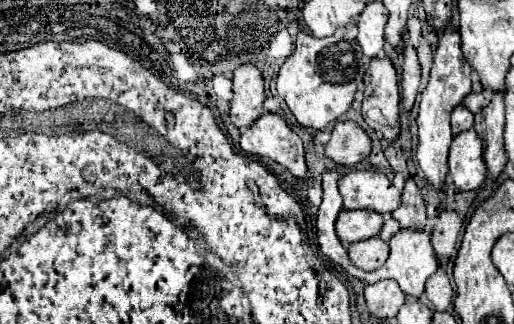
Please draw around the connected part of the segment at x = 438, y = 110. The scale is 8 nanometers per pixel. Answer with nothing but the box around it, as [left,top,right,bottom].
[418,24,472,190]

